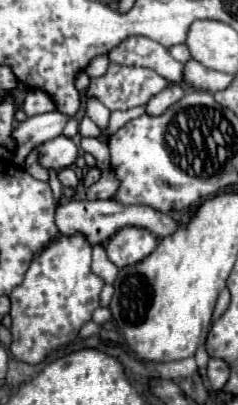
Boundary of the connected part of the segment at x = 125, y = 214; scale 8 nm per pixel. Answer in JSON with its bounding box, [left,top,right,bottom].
[55,199,179,245]

